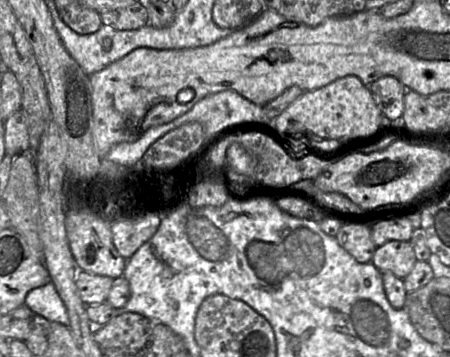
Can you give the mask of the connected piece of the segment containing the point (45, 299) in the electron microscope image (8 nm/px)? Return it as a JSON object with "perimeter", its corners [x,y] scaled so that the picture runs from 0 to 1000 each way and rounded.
{"perimeter":[[[116,787],[64,815],[53,852],[111,902],[153,910],[149,863]]]}

